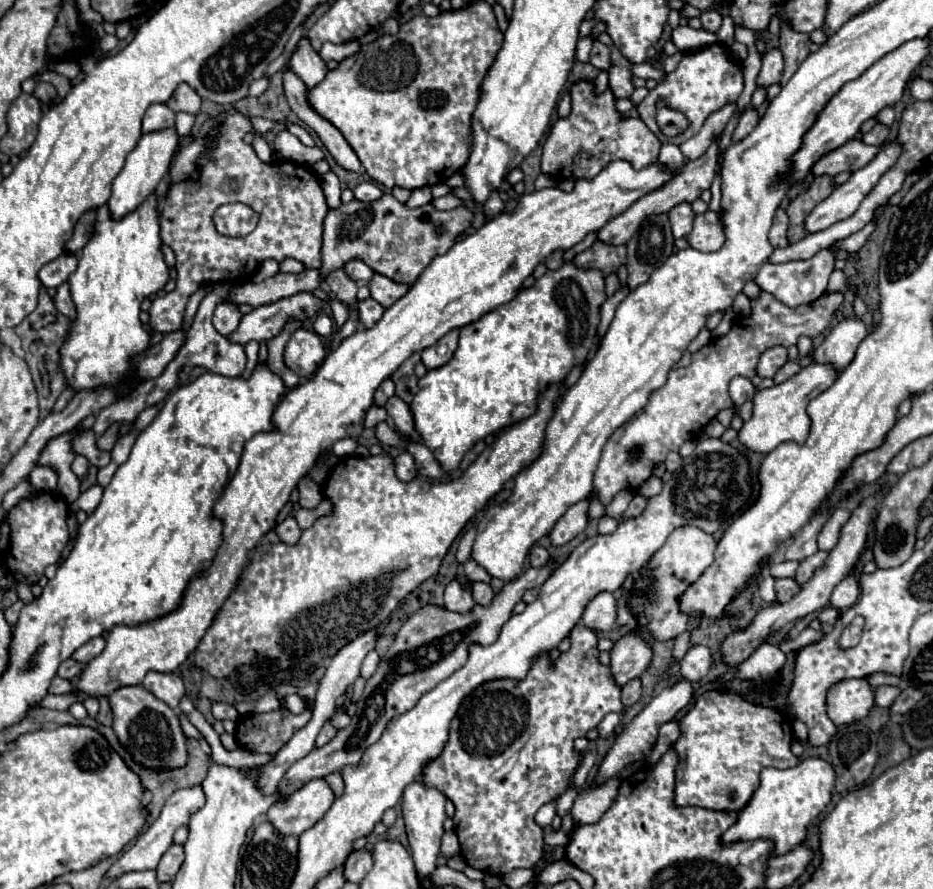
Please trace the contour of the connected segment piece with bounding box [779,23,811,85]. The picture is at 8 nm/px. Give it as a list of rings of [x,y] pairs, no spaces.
[[[781,23],[781,29],[783,31],[781,31],[779,41],[781,41],[783,59],[785,59],[785,71],[783,71],[783,77],[781,77],[781,85],[785,85],[791,79],[791,75],[799,69],[803,59],[807,59],[811,39],[809,39],[809,35],[793,31],[787,23]]]

